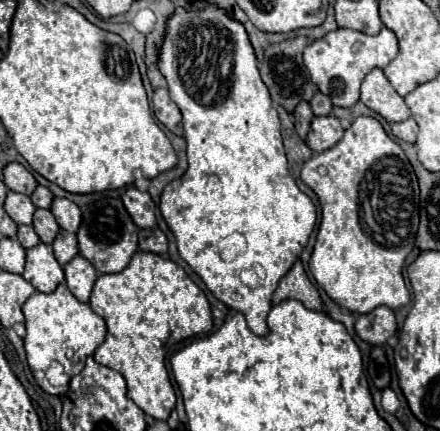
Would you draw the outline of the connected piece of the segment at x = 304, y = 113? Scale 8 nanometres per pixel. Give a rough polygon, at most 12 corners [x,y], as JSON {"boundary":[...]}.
{"boundary":[[299,102],[293,112],[301,140],[307,138],[313,112],[307,102]]}

